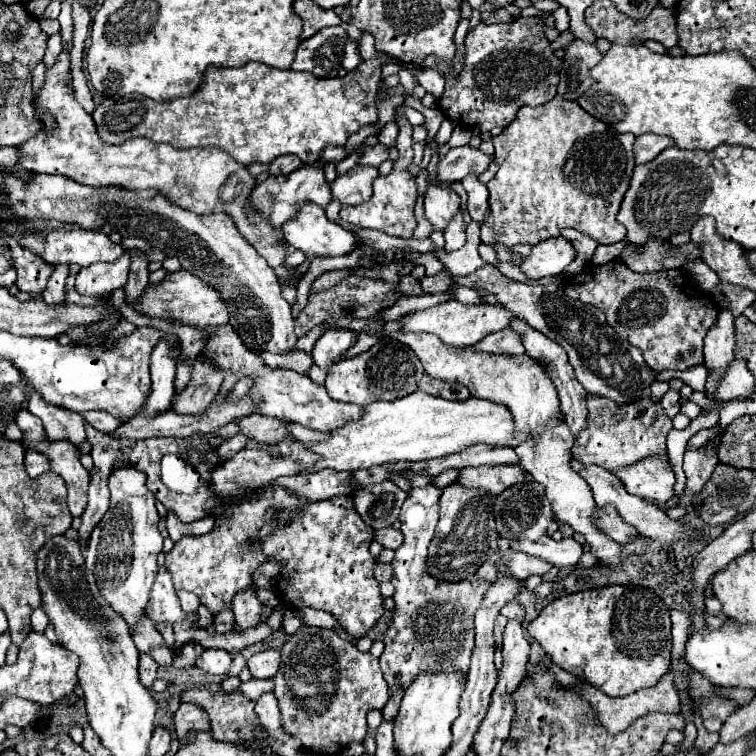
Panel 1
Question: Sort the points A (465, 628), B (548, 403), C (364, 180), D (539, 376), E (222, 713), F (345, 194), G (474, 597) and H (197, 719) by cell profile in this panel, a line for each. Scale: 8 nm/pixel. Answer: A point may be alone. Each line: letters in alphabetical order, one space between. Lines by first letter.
A G
B D
C F
E
H

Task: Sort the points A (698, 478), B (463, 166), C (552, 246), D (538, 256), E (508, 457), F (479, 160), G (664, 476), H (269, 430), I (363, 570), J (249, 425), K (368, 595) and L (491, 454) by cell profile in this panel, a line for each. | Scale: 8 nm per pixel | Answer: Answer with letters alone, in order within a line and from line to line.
A
B F
C D
E L
G
H J
I K

